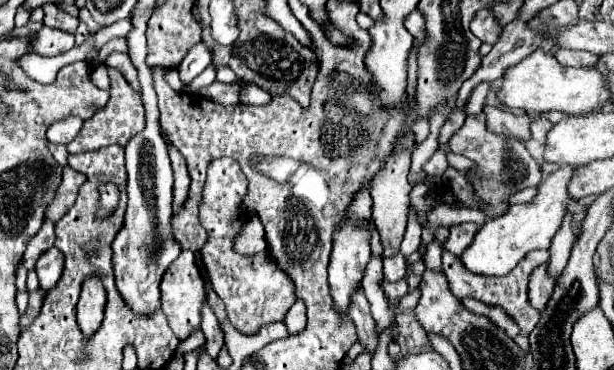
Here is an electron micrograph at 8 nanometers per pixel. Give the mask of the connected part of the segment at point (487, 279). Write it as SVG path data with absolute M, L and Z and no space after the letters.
M441 226L441 228L435 230L435 240L441 244L441 250L443 250L443 272L445 272L445 276L447 276L447 282L449 282L451 292L453 292L459 300L471 296L471 298L481 300L481 302L485 302L485 304L497 304L497 306L501 306L501 308L519 324L521 332L523 332L523 334L529 334L529 332L535 328L535 324L539 322L539 314L537 314L537 310L533 310L533 308L529 306L529 300L527 300L527 282L529 282L531 272L533 272L537 266L549 262L549 250L531 250L531 252L511 270L511 274L507 274L507 276L483 276L483 274L475 274L475 272L471 272L471 270L465 270L465 264L461 264L461 260L459 260L455 254L451 254L449 250L445 250L447 236L449 236L449 230L447 230L445 226Z

